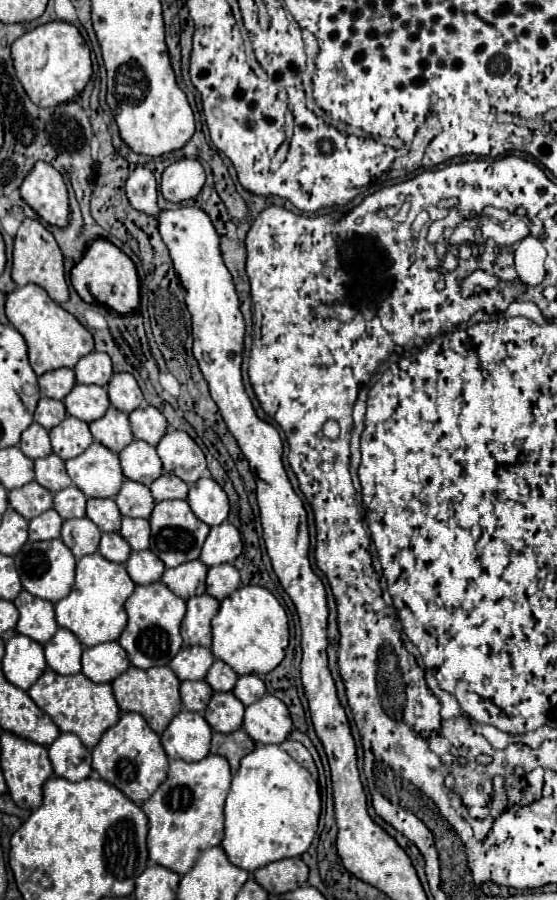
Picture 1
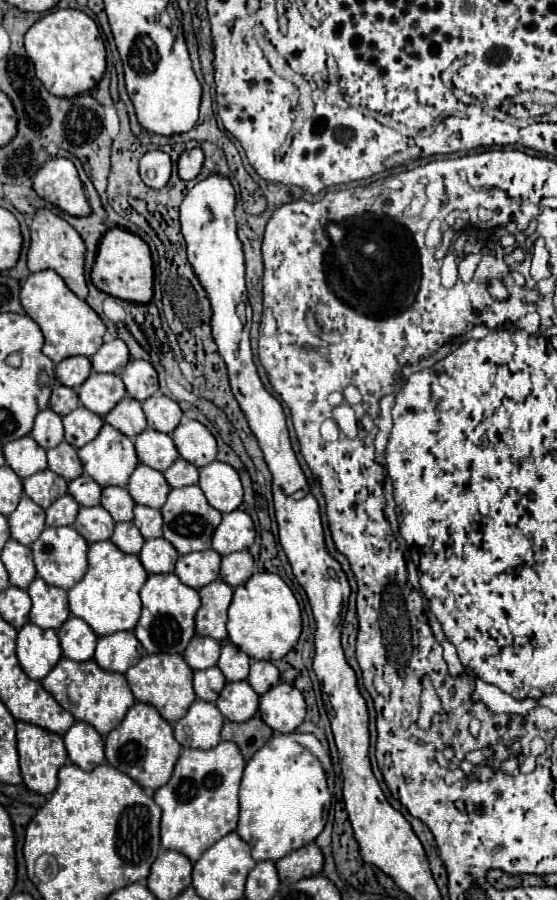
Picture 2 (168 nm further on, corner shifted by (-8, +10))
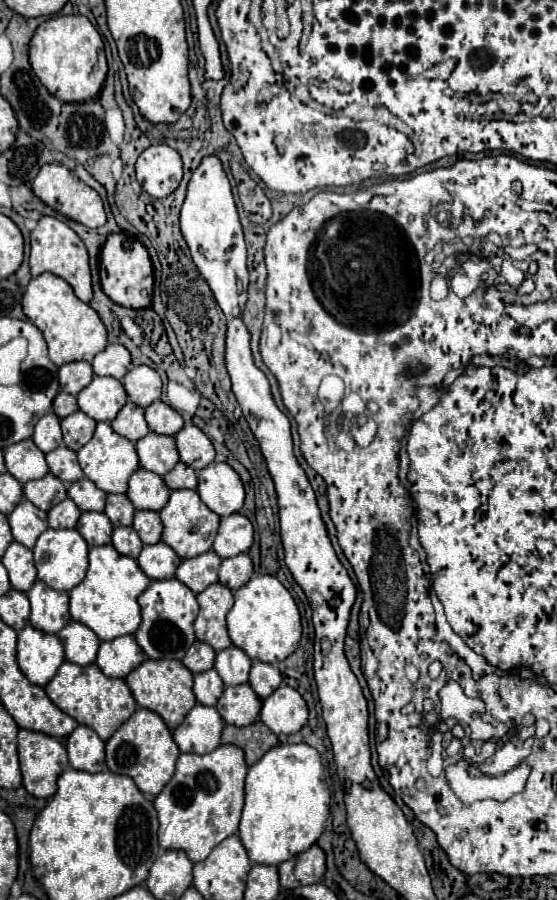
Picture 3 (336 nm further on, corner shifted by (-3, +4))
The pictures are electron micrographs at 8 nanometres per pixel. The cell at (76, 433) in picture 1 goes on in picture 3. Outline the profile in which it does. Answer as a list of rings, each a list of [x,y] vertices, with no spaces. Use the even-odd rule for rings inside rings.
[[[76,411],[74,415],[68,415],[62,419],[62,433],[64,433],[64,443],[72,449],[78,451],[84,447],[96,429],[96,421],[88,417],[84,411]]]

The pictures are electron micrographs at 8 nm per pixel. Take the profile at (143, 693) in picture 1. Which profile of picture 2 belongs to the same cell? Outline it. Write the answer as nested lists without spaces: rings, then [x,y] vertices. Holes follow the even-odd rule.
[[[157,653],[157,655],[145,655],[141,657],[141,661],[137,665],[133,665],[127,673],[125,679],[133,691],[135,701],[143,701],[153,705],[163,719],[167,719],[169,723],[179,721],[189,705],[195,701],[195,693],[193,693],[193,671],[191,667],[183,661],[181,655],[169,655],[169,653]]]

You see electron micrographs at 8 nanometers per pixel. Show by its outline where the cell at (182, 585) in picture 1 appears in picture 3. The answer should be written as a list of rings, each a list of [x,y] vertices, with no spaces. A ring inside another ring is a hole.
[[[206,551],[198,557],[184,559],[176,571],[176,579],[190,587],[194,593],[204,591],[208,585],[218,581],[218,567],[222,559],[214,551]]]

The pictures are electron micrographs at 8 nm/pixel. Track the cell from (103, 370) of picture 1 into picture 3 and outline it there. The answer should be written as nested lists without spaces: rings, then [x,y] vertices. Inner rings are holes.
[[[108,345],[102,353],[98,353],[92,361],[96,375],[110,375],[114,379],[122,379],[130,369],[130,353],[124,345]]]

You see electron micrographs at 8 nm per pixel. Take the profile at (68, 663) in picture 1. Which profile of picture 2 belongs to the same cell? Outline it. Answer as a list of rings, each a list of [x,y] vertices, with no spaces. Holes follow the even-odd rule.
[[[69,617],[63,627],[57,631],[63,657],[73,661],[89,661],[95,653],[97,635],[95,631],[79,617]]]

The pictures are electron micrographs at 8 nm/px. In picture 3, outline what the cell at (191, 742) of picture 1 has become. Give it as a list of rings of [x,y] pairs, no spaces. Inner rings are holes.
[[[196,705],[182,725],[172,733],[176,745],[182,753],[210,753],[220,745],[220,735],[224,729],[224,719],[216,707]]]

